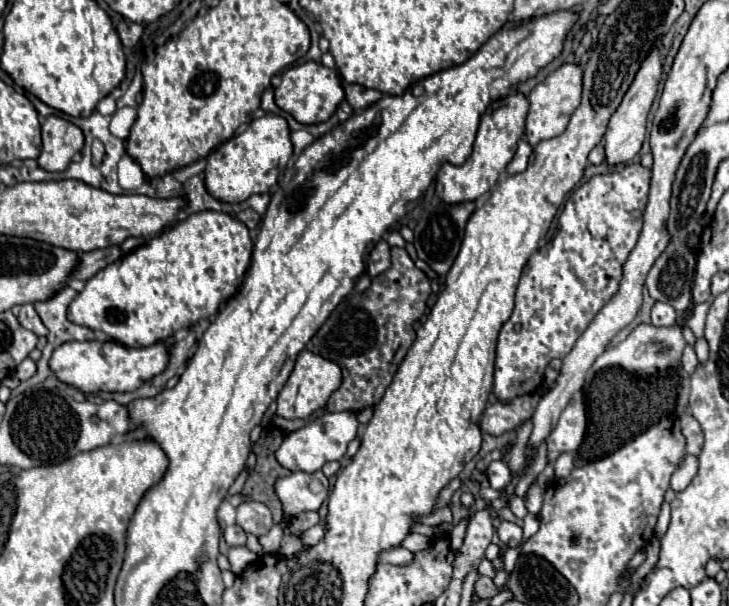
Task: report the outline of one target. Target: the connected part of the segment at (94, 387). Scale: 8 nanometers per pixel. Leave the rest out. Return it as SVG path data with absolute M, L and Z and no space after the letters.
M114 340L92 342L64 342L52 352L50 370L54 376L70 386L76 386L84 394L94 392L132 392L146 380L160 374L168 364L166 342L156 342L146 348L128 348Z

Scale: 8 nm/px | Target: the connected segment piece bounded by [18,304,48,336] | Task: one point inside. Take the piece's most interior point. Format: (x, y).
(28, 318)

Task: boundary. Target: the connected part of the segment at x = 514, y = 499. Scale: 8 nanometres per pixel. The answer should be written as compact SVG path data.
M504 496L506 500L508 500L508 506L510 506L510 510L518 516L518 518L524 518L526 514L528 514L528 510L526 510L526 506L524 506L524 502L522 502L522 498L518 498L518 496Z

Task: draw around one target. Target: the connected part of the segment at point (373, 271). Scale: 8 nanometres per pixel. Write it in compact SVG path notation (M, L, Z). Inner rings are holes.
M380 240L380 242L376 244L376 248L370 252L366 272L376 278L376 276L380 276L386 268L390 268L390 246L388 246L386 240Z

